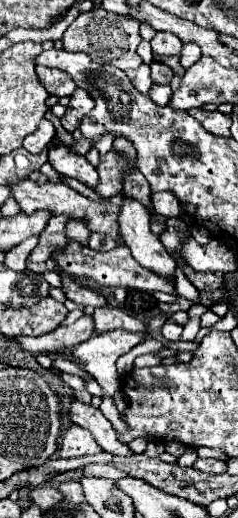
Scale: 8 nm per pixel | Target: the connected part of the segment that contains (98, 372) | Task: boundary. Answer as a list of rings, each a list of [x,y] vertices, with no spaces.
[[[117,329],[117,331],[107,331],[107,333],[93,335],[89,341],[85,341],[85,343],[81,343],[81,345],[77,345],[77,347],[73,349],[75,359],[79,359],[79,361],[85,365],[85,369],[87,369],[91,375],[95,375],[96,381],[101,385],[101,389],[103,389],[103,405],[101,405],[99,409],[101,409],[103,415],[111,421],[111,425],[113,425],[115,431],[123,431],[123,429],[125,429],[125,423],[123,423],[121,417],[117,415],[117,407],[115,407],[115,403],[113,403],[113,395],[119,391],[119,373],[117,373],[117,369],[115,369],[115,361],[117,361],[121,355],[125,355],[127,351],[131,351],[135,345],[139,345],[139,343],[151,339],[151,337],[153,337],[153,335],[151,335],[149,329],[145,329],[145,331],[141,331],[141,333],[131,333],[131,331],[121,331],[121,329]]]

